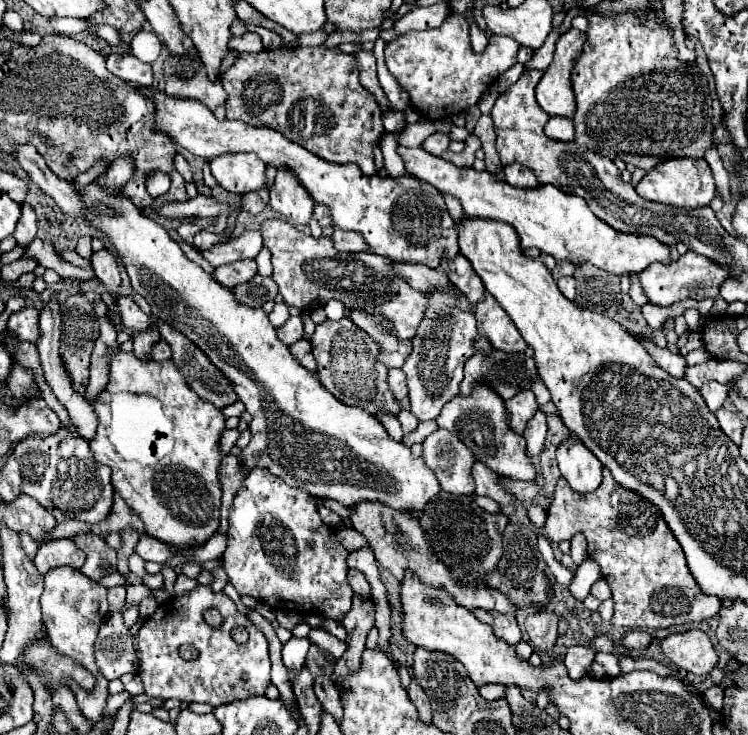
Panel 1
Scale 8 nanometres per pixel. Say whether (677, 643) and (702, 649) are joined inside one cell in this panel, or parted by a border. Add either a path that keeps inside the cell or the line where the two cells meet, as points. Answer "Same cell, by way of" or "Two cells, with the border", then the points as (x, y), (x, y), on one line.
Same cell, by way of (687, 649)

